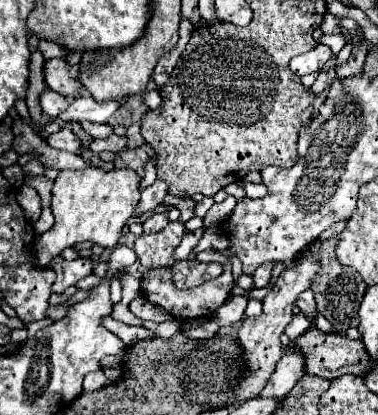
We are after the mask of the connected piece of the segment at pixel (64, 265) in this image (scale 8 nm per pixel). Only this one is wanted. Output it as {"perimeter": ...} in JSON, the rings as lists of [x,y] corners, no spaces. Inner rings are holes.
{"perimeter":[[[76,258],[72,262],[60,262],[54,264],[52,270],[56,272],[56,282],[54,282],[54,292],[62,294],[68,286],[78,284],[84,276],[88,276],[92,272],[92,262],[88,258]]]}

